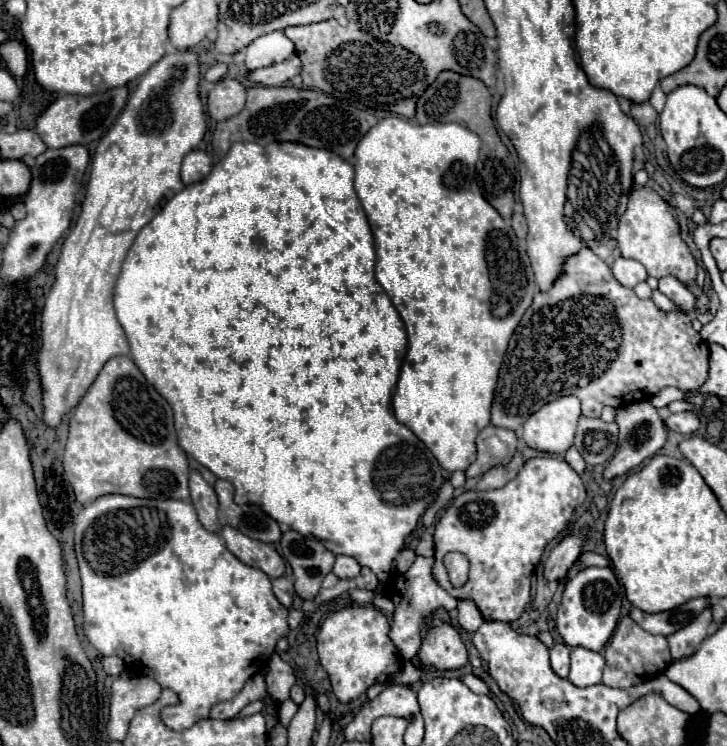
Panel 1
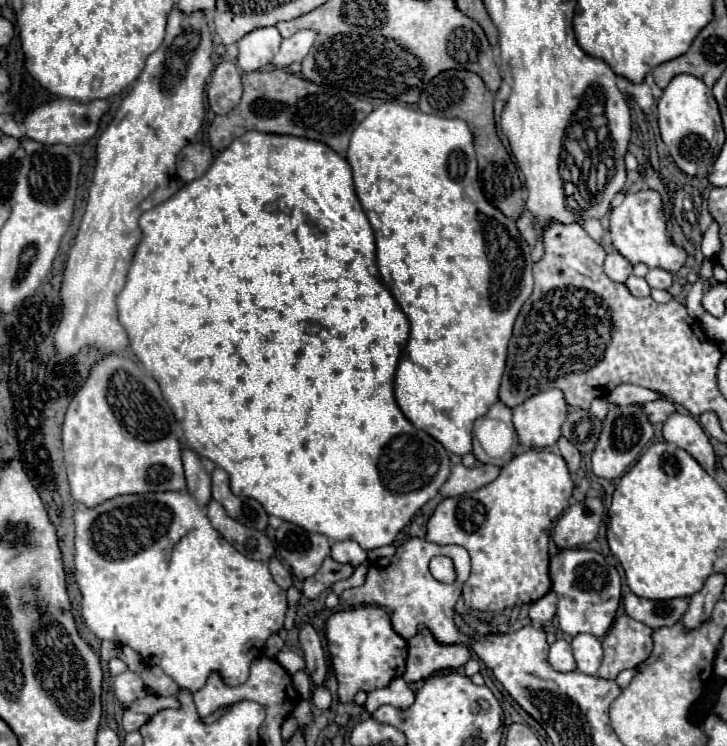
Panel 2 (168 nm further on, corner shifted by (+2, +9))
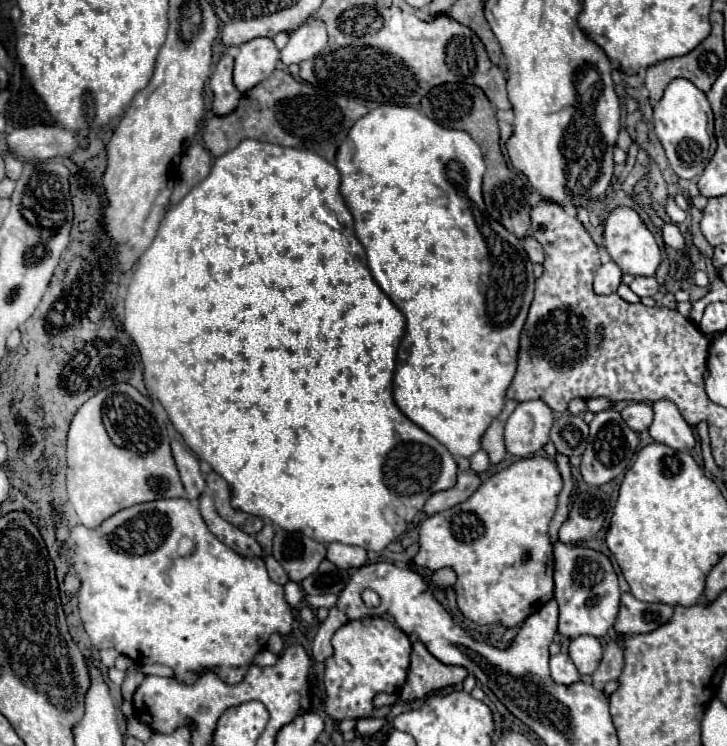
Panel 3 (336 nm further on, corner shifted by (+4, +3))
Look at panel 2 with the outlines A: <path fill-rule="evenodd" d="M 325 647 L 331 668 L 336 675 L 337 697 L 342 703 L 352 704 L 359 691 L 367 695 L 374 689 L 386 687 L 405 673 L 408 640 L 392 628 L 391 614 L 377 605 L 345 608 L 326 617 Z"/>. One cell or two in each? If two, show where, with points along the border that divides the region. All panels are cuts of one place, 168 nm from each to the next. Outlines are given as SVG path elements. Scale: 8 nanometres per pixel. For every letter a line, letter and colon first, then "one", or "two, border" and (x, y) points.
A: one

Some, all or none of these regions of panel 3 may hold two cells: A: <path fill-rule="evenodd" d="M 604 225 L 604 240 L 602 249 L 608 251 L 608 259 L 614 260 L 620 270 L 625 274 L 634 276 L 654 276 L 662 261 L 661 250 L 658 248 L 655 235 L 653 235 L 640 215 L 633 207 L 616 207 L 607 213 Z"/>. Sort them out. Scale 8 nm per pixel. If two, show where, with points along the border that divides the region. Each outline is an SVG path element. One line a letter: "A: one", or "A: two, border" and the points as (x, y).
A: one

